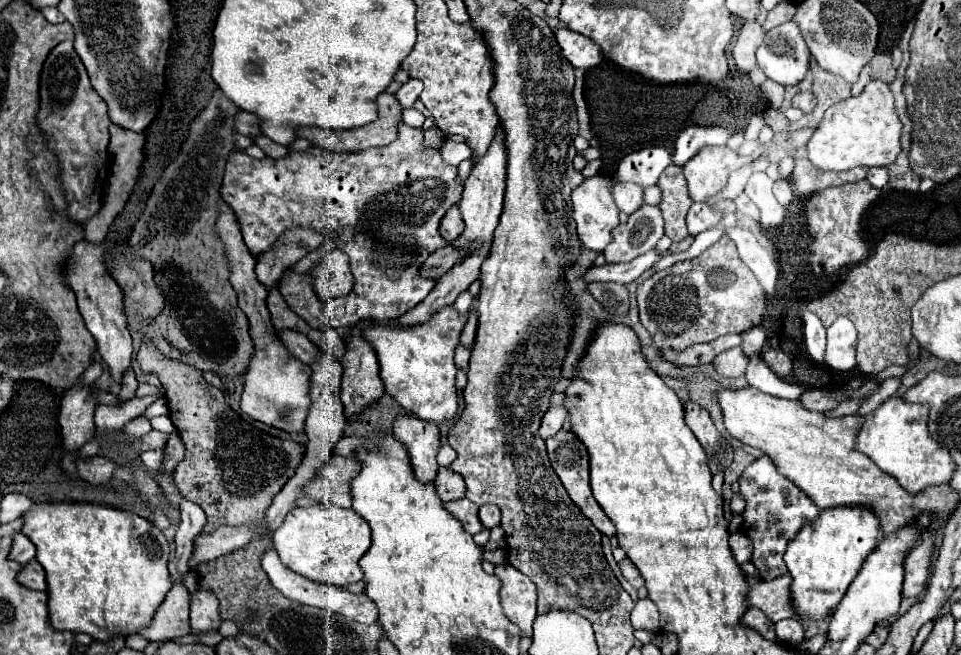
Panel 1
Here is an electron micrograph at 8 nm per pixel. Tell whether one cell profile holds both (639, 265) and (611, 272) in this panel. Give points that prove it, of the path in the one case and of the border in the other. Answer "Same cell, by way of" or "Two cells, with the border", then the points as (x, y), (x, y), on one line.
Same cell, by way of (623, 278)

